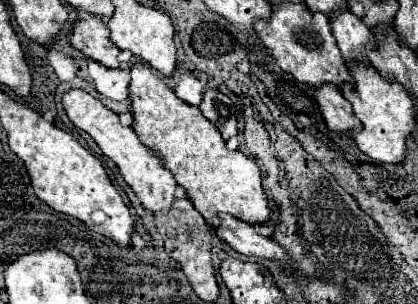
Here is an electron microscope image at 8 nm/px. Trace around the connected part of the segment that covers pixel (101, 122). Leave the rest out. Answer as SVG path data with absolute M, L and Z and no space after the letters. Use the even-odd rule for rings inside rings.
M80 89L64 93L64 109L66 109L68 119L74 123L74 127L86 131L96 141L96 145L102 149L102 153L116 163L124 181L132 187L132 191L138 195L138 199L142 201L142 205L148 211L156 213L156 211L166 211L172 207L172 203L176 199L174 197L176 181L170 175L170 171L162 165L162 161L150 149L146 149L142 145L142 141L138 139L134 129L124 127L120 123L120 117L114 111L106 109L98 99L94 99L92 95L88 95L86 91L80 91Z

